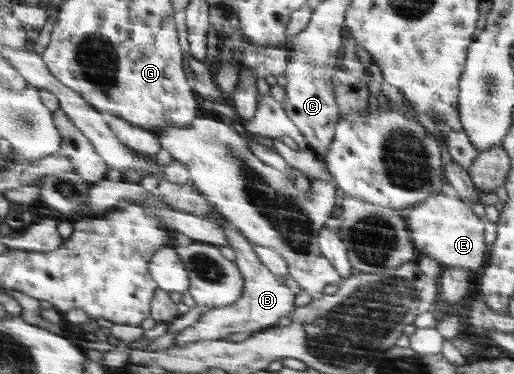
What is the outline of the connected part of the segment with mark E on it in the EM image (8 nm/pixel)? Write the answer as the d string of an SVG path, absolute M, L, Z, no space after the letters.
M443 193L432 195L430 199L415 207L404 208L411 229L412 240L422 256L428 256L448 267L471 268L471 272L484 269L489 259L484 247L485 219L473 213L468 201L449 198Z

